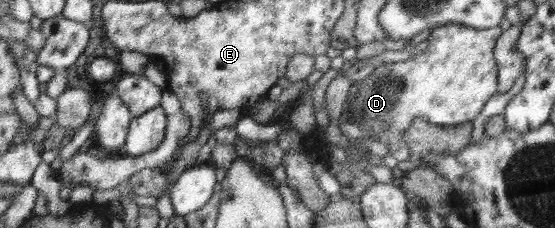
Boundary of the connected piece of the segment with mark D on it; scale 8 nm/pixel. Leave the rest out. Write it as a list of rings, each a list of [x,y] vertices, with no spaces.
[[[450,24],[450,25],[440,25],[433,29],[432,33],[428,36],[428,47],[426,51],[414,57],[414,59],[407,59],[405,61],[391,62],[391,63],[381,63],[377,69],[375,69],[370,75],[364,77],[363,80],[354,82],[353,87],[353,98],[348,101],[348,109],[346,109],[346,114],[344,114],[343,119],[348,123],[358,123],[359,125],[364,125],[369,131],[375,134],[376,140],[387,144],[390,150],[390,154],[397,158],[399,161],[408,160],[412,158],[409,148],[407,147],[406,138],[403,138],[405,130],[411,122],[415,120],[416,117],[424,117],[426,122],[431,122],[433,125],[459,125],[460,123],[465,123],[476,118],[484,104],[488,101],[494,94],[497,94],[497,62],[494,58],[494,47],[496,46],[499,37],[503,33],[499,26],[494,26],[487,29],[473,29],[472,27],[460,24]]]

